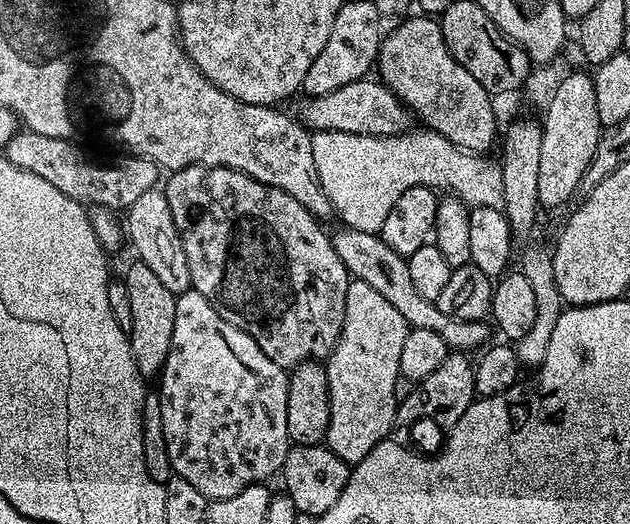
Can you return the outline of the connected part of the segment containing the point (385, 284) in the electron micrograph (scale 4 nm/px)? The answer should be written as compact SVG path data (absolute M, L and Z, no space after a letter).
M341 226L339 230L333 230L330 238L334 253L338 253L349 276L366 281L366 285L371 285L377 293L382 293L382 297L386 297L386 301L390 301L390 305L394 305L394 309L402 313L409 328L434 329L434 333L438 333L438 337L442 337L448 348L456 353L473 353L472 351L476 350L479 352L489 342L489 324L485 320L454 321L454 317L446 317L446 313L442 313L442 309L438 309L433 300L422 297L422 293L418 293L415 288L414 281L410 281L407 258L394 253L394 249L390 249L390 245L386 245L386 241L382 241L379 234L362 233L358 229L345 226Z

